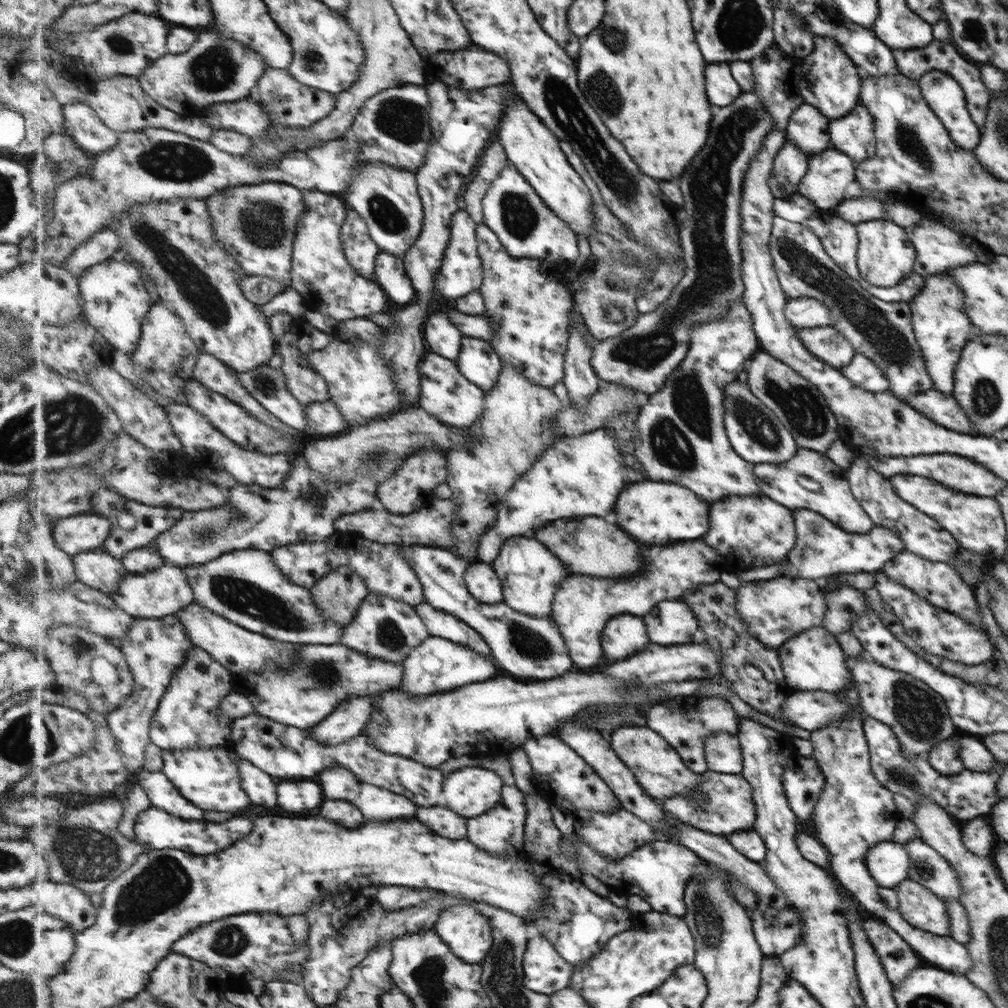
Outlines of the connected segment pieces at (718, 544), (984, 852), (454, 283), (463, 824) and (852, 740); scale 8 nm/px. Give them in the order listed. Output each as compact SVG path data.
M762 494L759 496L743 495L739 498L721 498L719 502L711 504L711 530L707 532L707 538L701 538L701 540L707 542L707 546L717 550L719 554L737 556L741 559L743 566L753 569L779 563L794 548L797 533L794 530L794 517L791 510Z
M986 816L969 819L962 828L961 840L967 851L975 856L988 857L997 836Z
M459 210L452 220L451 242L449 248L445 249L445 260L441 266L441 272L437 276L437 293L445 298L455 298L455 300L467 297L467 294L480 292L484 281L485 271L482 258L479 255L478 222L467 210Z
M419 806L417 819L445 838L468 838L468 818L457 814L449 806Z
M851 710L847 718L841 718L841 722L833 722L827 728L809 732L808 742L812 747L810 757L819 766L825 780L818 801L814 804L811 822L818 842L829 854L828 864L835 878L838 878L855 903L863 906L873 917L882 919L930 966L965 975L974 963L964 945L955 942L949 935L942 937L919 930L903 919L897 909L887 907L879 895L878 883L866 866L868 852L881 842L891 842L896 826L903 817L899 815L899 806L895 806L895 794L875 779L862 722L853 716Z

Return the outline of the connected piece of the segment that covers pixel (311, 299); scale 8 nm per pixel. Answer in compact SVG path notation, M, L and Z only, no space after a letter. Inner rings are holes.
M304 191L306 208L301 214L299 234L295 238L293 288L305 301L310 311L328 312L333 318L345 322L387 311L391 299L375 280L367 279L355 271L346 256L342 230L347 218L345 204L323 191Z

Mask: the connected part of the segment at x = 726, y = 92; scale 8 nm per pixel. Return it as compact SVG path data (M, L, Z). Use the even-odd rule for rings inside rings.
M711 63L707 66L707 98L717 106L731 104L740 95L738 84L730 75L727 63Z

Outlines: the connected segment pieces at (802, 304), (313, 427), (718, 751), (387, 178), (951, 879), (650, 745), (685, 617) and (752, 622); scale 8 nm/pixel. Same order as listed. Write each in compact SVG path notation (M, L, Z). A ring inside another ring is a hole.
M809 297L789 300L785 307L785 317L796 330L830 326L833 321L830 308L819 300Z
M331 399L327 402L311 403L305 407L308 422L305 432L308 434L317 434L318 438L321 438L328 434L345 432L349 428L342 411Z
M718 734L715 738L707 738L705 761L709 771L720 774L741 774L742 750L736 736Z
M387 163L363 165L342 195L344 201L366 219L371 239L379 249L404 260L422 234L425 217L416 173Z
M915 837L904 844L910 854L909 878L930 890L941 900L958 901L961 882L957 871L937 851Z
M647 725L619 728L609 736L611 736L609 740L613 750L635 774L639 786L660 803L663 803L666 798L673 797L674 794L685 792L689 788L695 789L702 784L702 775L691 771L679 752L661 734L657 734Z
M665 600L646 614L645 618L652 643L661 646L679 645L698 639L697 614L683 602Z
M783 576L747 582L735 589L734 607L746 632L761 643L763 649L775 649L802 630L822 626L827 606L819 584L817 580Z

